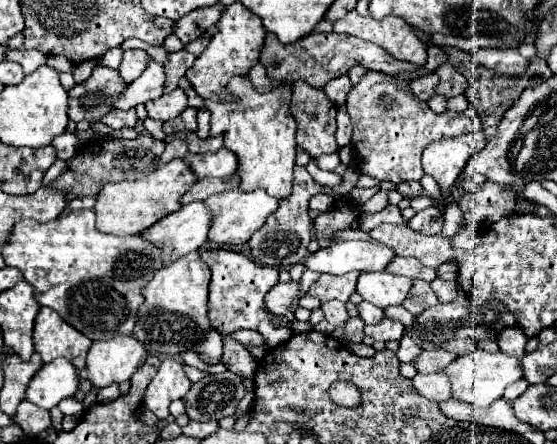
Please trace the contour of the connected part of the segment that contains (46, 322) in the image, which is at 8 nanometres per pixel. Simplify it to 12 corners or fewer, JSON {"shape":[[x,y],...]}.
{"shape":[[41,307],[33,343],[45,363],[67,357],[77,369],[93,341]]}

